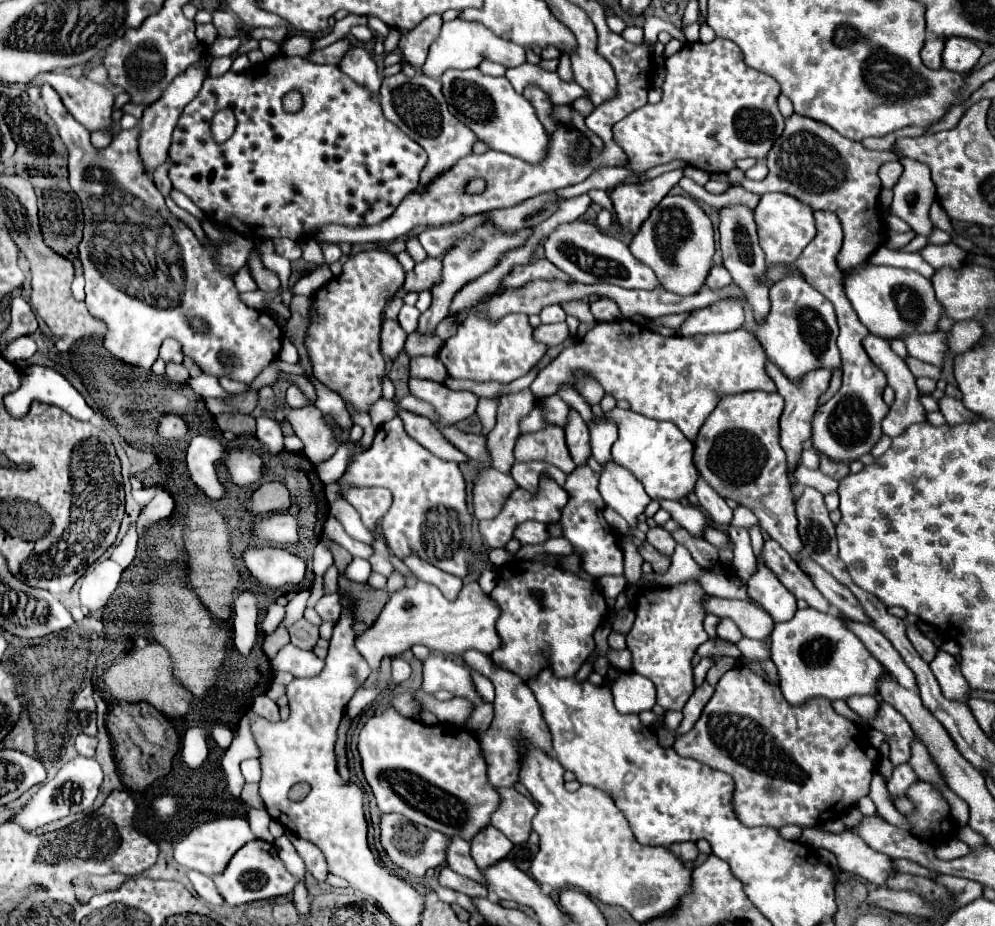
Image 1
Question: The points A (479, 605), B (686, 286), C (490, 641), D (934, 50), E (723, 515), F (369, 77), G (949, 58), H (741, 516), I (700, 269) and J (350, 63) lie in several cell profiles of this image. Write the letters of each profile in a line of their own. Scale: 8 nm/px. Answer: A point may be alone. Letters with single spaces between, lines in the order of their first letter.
A C
B I
D
E
F J
G
H

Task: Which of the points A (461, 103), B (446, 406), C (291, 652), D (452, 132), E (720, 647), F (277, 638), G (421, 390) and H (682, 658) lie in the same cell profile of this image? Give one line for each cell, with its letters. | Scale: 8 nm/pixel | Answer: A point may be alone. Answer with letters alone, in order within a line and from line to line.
A
B G
C
D
E
F
H

